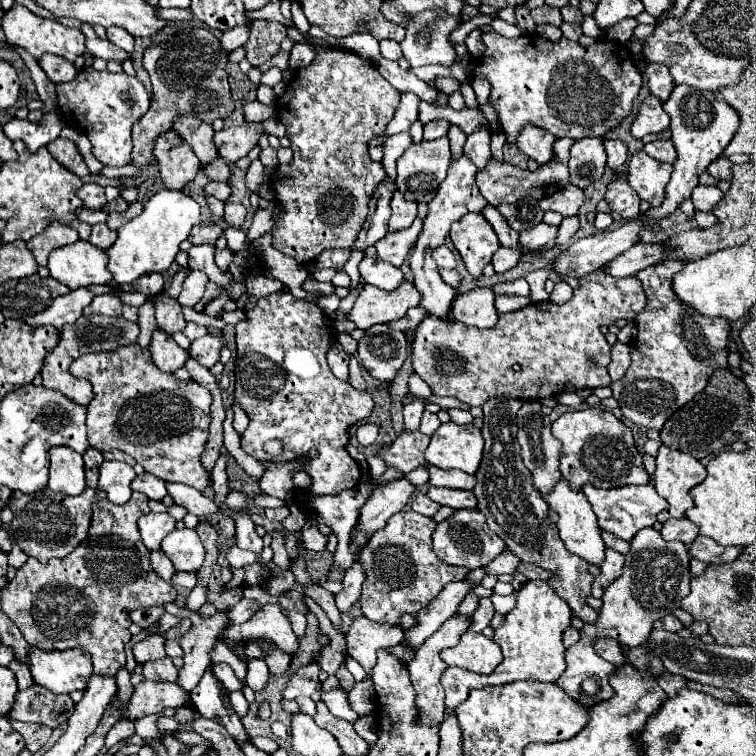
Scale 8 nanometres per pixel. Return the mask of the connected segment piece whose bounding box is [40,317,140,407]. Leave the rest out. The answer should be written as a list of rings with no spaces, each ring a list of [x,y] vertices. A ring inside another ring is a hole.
[[[80,317],[74,325],[66,325],[60,333],[60,343],[46,355],[46,361],[44,361],[44,367],[40,371],[42,375],[42,385],[48,387],[48,389],[56,389],[60,391],[62,395],[66,395],[68,399],[72,399],[74,403],[86,407],[92,399],[92,387],[88,381],[84,379],[76,379],[68,373],[68,367],[70,363],[84,355],[84,353],[92,353],[94,347],[96,351],[114,351],[118,347],[124,347],[124,345],[130,345],[130,343],[136,343],[136,337],[138,337],[140,329],[136,323],[132,321],[126,321],[124,317],[116,319],[116,317],[92,317],[92,319],[86,319],[86,317]]]

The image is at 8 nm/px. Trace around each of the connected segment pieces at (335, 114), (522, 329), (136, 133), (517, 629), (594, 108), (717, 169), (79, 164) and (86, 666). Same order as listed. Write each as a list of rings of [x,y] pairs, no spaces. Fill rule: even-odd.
[[[316,43],[312,45],[318,53],[324,53],[324,57],[318,55],[308,67],[296,71],[296,77],[276,101],[278,119],[286,127],[286,137],[290,139],[294,159],[286,165],[278,165],[270,179],[274,197],[282,203],[280,215],[272,229],[272,243],[280,253],[294,257],[302,265],[314,261],[324,249],[352,247],[356,241],[360,223],[364,223],[364,215],[368,215],[368,199],[372,199],[372,191],[376,191],[386,177],[382,163],[368,157],[368,143],[372,137],[386,131],[400,103],[400,93],[380,75],[374,61],[366,61],[346,49],[320,47]]]
[[[604,267],[592,271],[588,277],[578,279],[578,289],[568,303],[530,303],[520,311],[500,315],[498,325],[490,329],[468,327],[450,319],[436,319],[426,315],[424,321],[416,327],[416,337],[412,343],[412,367],[438,397],[456,397],[462,403],[482,407],[488,399],[506,397],[520,401],[542,401],[546,397],[556,397],[570,385],[574,389],[596,389],[610,385],[608,363],[610,363],[610,345],[600,333],[602,325],[614,325],[618,319],[634,321],[634,317],[644,311],[646,295],[644,287],[636,275],[624,279],[612,279],[604,275]],[[518,363],[522,369],[514,373],[512,365]]]
[[[190,29],[172,37],[166,45],[146,49],[144,69],[152,79],[152,103],[148,113],[132,127],[132,165],[146,167],[146,163],[156,163],[156,139],[162,133],[172,131],[176,115],[196,115],[196,119],[212,123],[214,119],[226,119],[232,113],[234,103],[228,87],[226,61],[228,53],[220,47],[218,37],[210,29]]]
[[[528,581],[520,593],[516,607],[506,615],[506,621],[502,627],[494,631],[494,643],[502,649],[502,663],[489,675],[477,674],[459,667],[448,667],[442,673],[442,687],[446,691],[446,713],[456,709],[458,703],[462,703],[468,697],[470,689],[476,687],[494,687],[494,685],[506,685],[514,681],[558,681],[564,673],[566,661],[564,661],[564,645],[562,645],[562,633],[570,627],[572,611],[560,595],[556,595],[554,587],[548,581]]]
[[[486,33],[482,35],[482,41],[486,49],[474,65],[474,77],[490,81],[492,89],[488,101],[496,109],[498,123],[506,133],[506,143],[510,145],[516,141],[516,135],[520,135],[520,129],[524,129],[528,123],[550,131],[554,137],[570,137],[570,139],[604,137],[632,111],[632,101],[638,97],[642,85],[642,77],[628,55],[628,47],[608,39],[598,39],[596,43],[582,47],[580,43],[568,41],[566,37],[562,37],[558,43],[552,43],[532,35],[506,39],[500,33]]]
[[[720,157],[720,159],[716,159],[714,163],[710,163],[710,167],[708,167],[706,171],[708,171],[710,175],[722,179],[722,181],[732,181],[732,167],[734,167],[734,163],[732,163],[730,159]]]
[[[58,137],[58,139],[54,139],[52,143],[48,143],[46,147],[48,147],[48,151],[50,151],[66,169],[70,169],[72,173],[76,173],[78,177],[86,177],[86,175],[90,173],[88,167],[86,167],[86,161],[84,161],[84,157],[80,155],[80,151],[78,151],[78,147],[76,147],[74,141]]]
[[[30,647],[28,667],[34,681],[52,693],[72,693],[84,689],[92,677],[90,653],[84,649],[44,651]]]

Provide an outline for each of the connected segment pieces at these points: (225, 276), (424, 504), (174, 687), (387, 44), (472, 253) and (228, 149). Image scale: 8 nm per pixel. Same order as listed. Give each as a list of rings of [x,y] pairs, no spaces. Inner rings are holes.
[[[194,245],[188,251],[188,267],[190,269],[198,269],[202,273],[208,275],[210,281],[218,283],[218,285],[228,285],[232,275],[230,273],[222,273],[216,263],[214,263],[214,245]]]
[[[416,495],[416,499],[412,501],[412,509],[420,515],[426,515],[426,517],[434,517],[434,513],[440,509],[440,505],[432,499],[428,499],[428,495]]]
[[[144,679],[140,685],[134,687],[124,717],[140,719],[152,713],[160,713],[166,707],[180,707],[188,701],[190,701],[188,691],[180,691],[178,683],[154,683]]]
[[[380,41],[380,51],[382,51],[382,57],[386,59],[400,59],[402,57],[402,51],[400,51],[400,45],[396,41]]]
[[[468,213],[464,219],[452,223],[450,239],[462,255],[466,269],[474,277],[482,275],[484,265],[490,263],[492,253],[496,247],[500,247],[492,225],[484,219],[482,213]]]
[[[244,123],[238,127],[218,131],[214,135],[214,143],[220,157],[234,163],[240,157],[246,157],[250,149],[256,147],[262,135],[264,135],[264,123]]]

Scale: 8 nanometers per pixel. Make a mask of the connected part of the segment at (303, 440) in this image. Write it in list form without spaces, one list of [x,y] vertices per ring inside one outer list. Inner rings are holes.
[[[270,293],[258,299],[256,307],[246,313],[246,319],[236,323],[236,403],[250,417],[250,425],[242,435],[242,449],[266,461],[292,461],[300,455],[306,455],[310,449],[317,449],[318,455],[308,459],[306,473],[311,478],[311,484],[304,490],[304,495],[336,495],[344,489],[356,487],[360,481],[360,467],[348,455],[348,427],[356,421],[362,421],[370,415],[374,401],[370,393],[354,389],[350,383],[340,381],[332,375],[326,353],[336,341],[332,319],[314,303],[300,301],[292,293]],[[278,439],[284,445],[282,455],[268,455],[264,451],[266,441]]]

